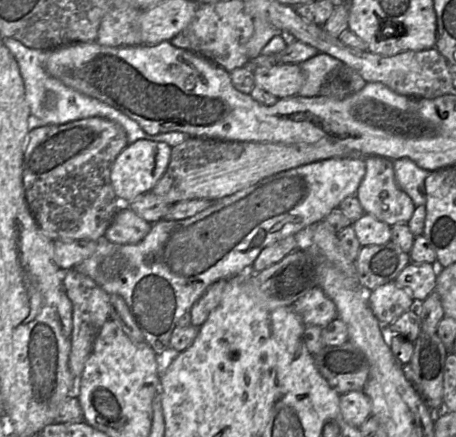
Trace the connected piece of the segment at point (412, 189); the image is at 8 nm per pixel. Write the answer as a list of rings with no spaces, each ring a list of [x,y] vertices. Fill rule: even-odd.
[[[408,158],[393,160],[393,169],[397,185],[411,198],[415,207],[425,206],[425,179],[429,172]]]

